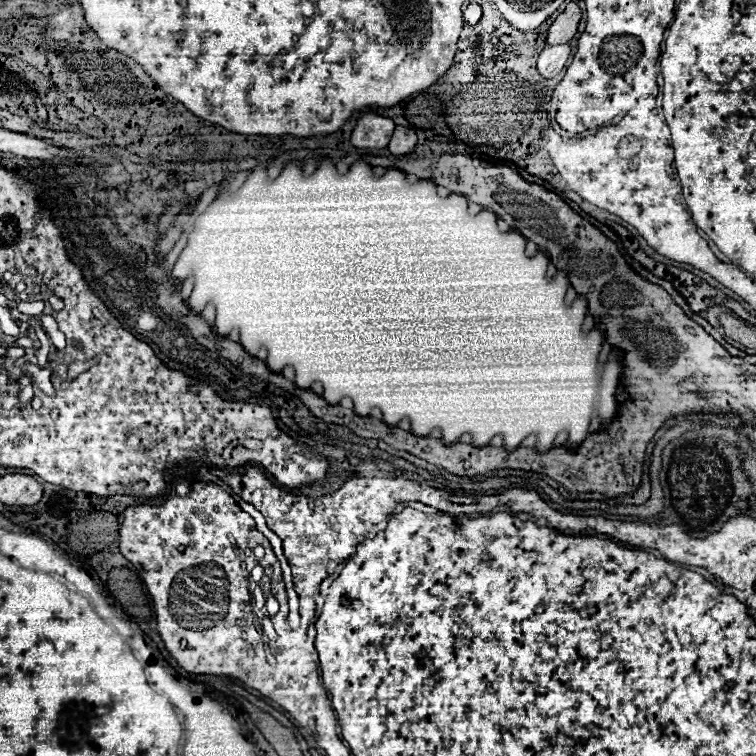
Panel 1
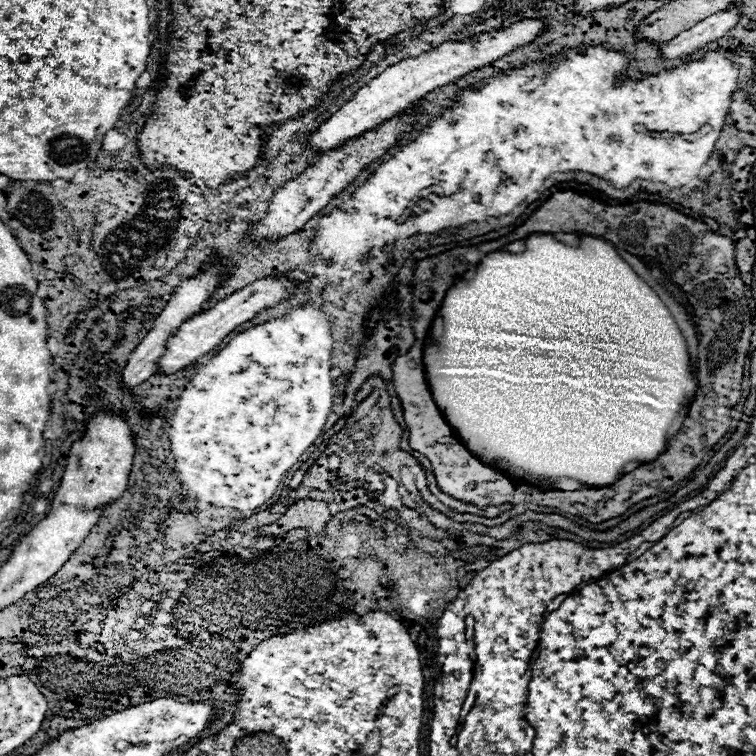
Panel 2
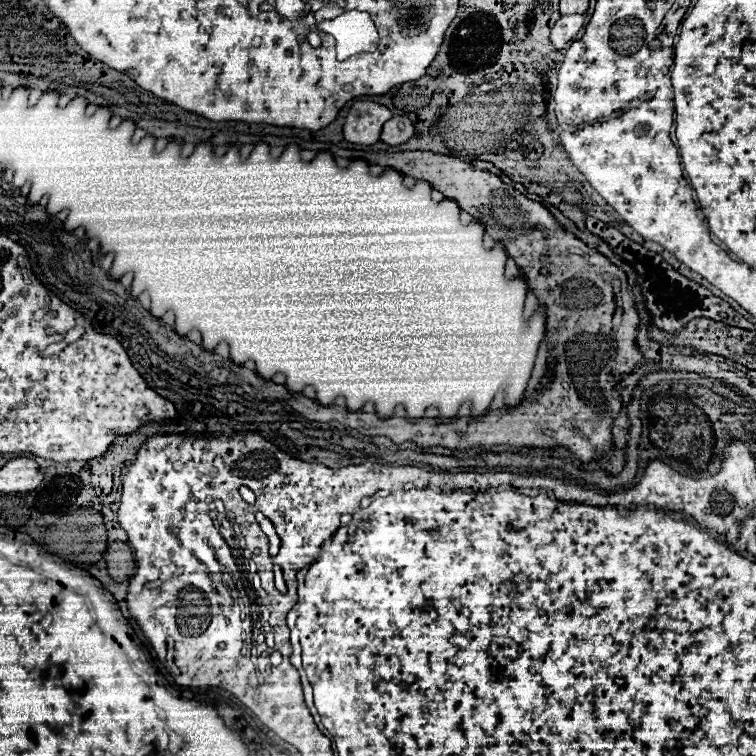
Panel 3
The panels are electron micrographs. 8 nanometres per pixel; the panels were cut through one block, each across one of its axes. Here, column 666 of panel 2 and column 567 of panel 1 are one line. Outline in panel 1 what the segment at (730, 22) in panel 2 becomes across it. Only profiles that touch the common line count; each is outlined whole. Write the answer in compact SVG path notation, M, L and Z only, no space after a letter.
M570 44L544 46L544 50L538 56L538 72L544 78L554 78L564 68L568 56L570 56Z

